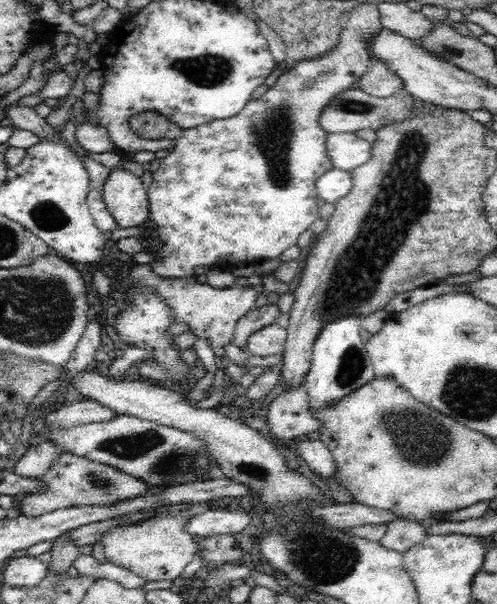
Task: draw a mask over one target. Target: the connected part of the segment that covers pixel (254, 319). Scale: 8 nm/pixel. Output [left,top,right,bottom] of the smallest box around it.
[232,303,280,355]

